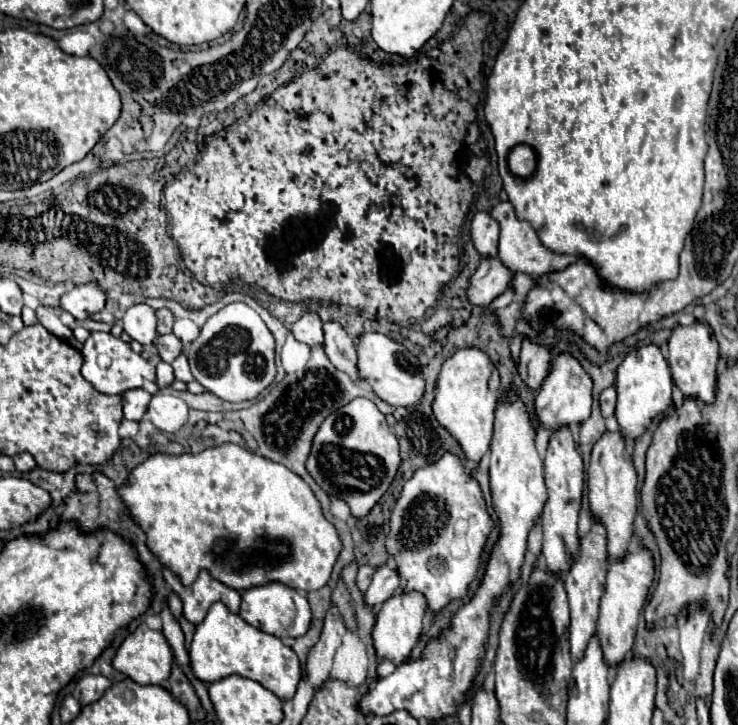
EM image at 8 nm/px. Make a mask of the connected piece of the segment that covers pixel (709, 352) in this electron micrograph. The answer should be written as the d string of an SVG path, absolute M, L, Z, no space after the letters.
M696 320L690 326L674 326L672 336L668 340L668 364L672 370L674 384L682 390L684 396L696 396L704 402L714 400L714 386L716 386L716 364L718 364L718 342L712 336L708 322Z

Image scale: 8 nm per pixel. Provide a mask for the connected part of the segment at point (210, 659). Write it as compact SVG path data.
M214 602L206 618L196 626L194 640L190 644L190 662L194 676L202 682L216 682L230 674L240 674L260 682L282 700L294 696L302 676L298 656L290 646L286 646L280 638L250 626L238 614L232 614L222 602Z

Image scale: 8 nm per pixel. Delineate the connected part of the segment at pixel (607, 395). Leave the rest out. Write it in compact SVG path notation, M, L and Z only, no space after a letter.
M610 386L600 394L600 408L602 408L602 416L610 418L614 416L614 408L616 408L616 390Z

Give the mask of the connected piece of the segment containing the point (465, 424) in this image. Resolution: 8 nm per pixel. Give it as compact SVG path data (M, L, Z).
M460 348L442 364L440 376L436 380L438 392L432 410L440 424L444 424L444 428L448 428L452 436L456 436L468 460L480 460L490 448L498 386L498 370L490 362L488 354L484 354L480 348Z

